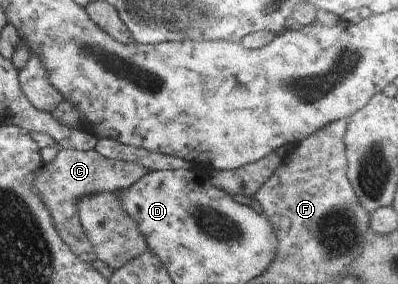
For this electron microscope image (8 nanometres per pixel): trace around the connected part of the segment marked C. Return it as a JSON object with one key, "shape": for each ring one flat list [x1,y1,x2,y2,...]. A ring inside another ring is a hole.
{"shape":[[95,149,88,151,59,150,51,163,41,163,34,172,34,189,40,194,51,213,53,226,61,240,67,244,81,260,91,263,97,260,97,255,83,230,76,209,76,202,84,196,102,192,122,191,135,184,147,170,135,163,118,161,101,156]]}

